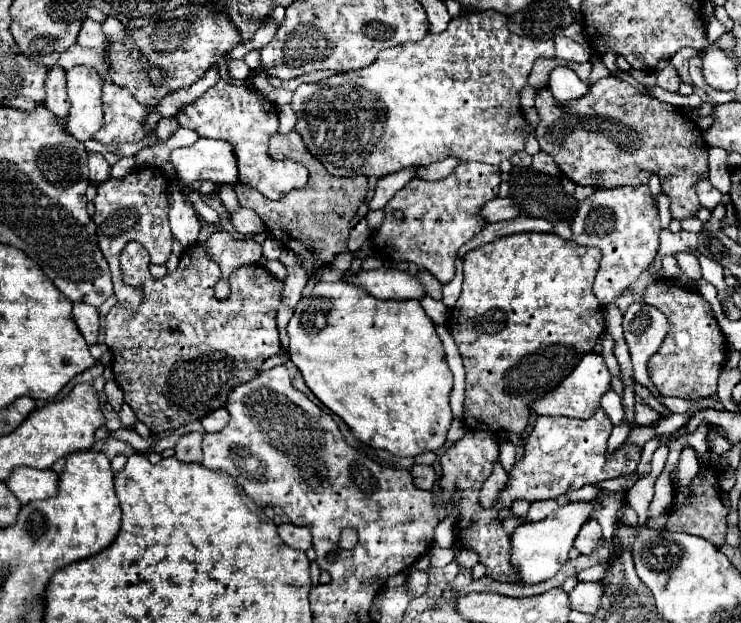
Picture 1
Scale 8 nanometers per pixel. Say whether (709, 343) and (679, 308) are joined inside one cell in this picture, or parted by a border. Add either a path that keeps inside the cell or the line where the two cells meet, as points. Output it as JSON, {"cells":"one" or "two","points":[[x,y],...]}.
{"cells":"one","points":[[691,324]]}

